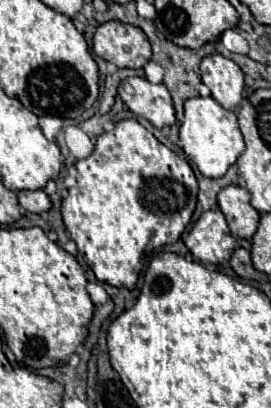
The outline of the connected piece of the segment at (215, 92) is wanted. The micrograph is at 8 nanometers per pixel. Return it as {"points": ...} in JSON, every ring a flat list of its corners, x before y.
{"points":[[213,53,201,61,201,79,209,87,211,97,233,111,243,99,243,71,231,59]]}

